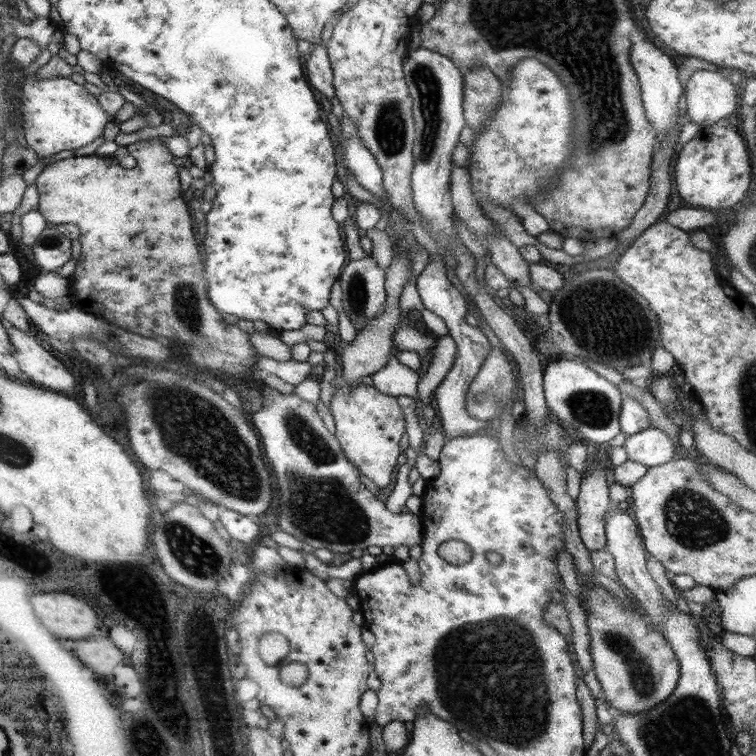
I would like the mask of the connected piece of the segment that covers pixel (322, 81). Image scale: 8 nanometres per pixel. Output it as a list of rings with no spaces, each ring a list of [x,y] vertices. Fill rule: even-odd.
[[[321,40],[315,45],[309,57],[305,58],[304,74],[309,84],[330,100],[334,96],[333,74],[328,54]]]

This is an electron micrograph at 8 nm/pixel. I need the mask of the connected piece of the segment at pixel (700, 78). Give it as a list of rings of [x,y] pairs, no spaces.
[[[697,70],[684,88],[688,122],[702,127],[726,118],[735,109],[736,92],[731,80],[719,70]]]

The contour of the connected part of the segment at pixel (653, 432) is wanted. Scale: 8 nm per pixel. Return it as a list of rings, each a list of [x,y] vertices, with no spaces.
[[[653,426],[633,436],[626,436],[622,447],[627,459],[647,468],[665,464],[675,457],[672,441]]]

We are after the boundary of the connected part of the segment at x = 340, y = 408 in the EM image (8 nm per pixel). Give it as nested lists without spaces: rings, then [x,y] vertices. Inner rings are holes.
[[[372,386],[351,387],[348,394],[335,392],[330,398],[330,413],[335,426],[334,438],[343,456],[377,488],[385,488],[399,456],[399,440],[404,434],[405,420],[396,397],[381,394]]]

